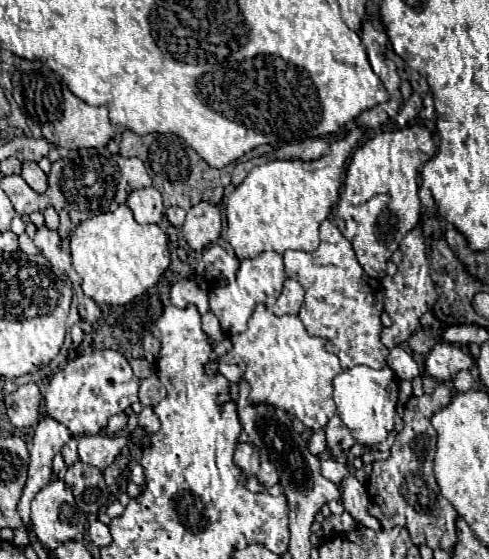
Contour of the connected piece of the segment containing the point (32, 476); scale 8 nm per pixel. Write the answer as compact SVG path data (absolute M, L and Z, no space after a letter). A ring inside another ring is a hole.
M43 417L39 425L35 427L33 445L29 449L31 461L29 461L29 477L23 489L23 495L19 499L17 511L25 525L29 525L31 517L31 501L33 497L51 481L51 461L53 455L59 453L59 449L71 439L71 431L61 425L59 421L51 417Z

